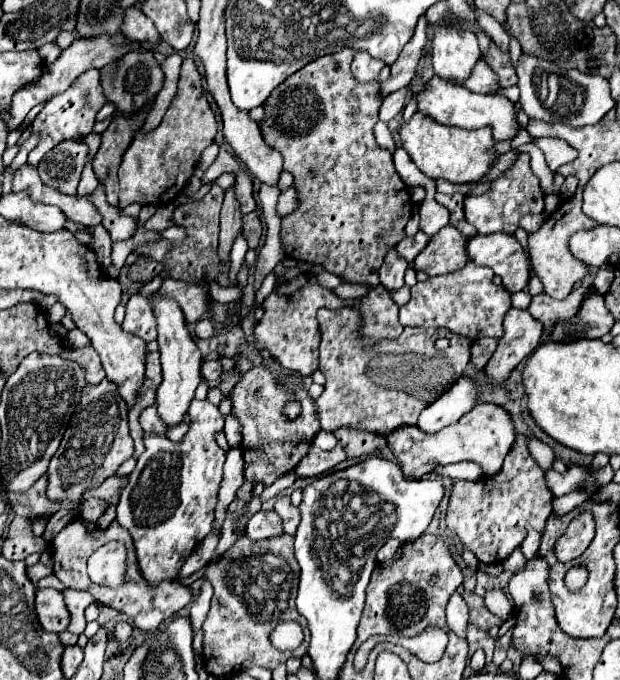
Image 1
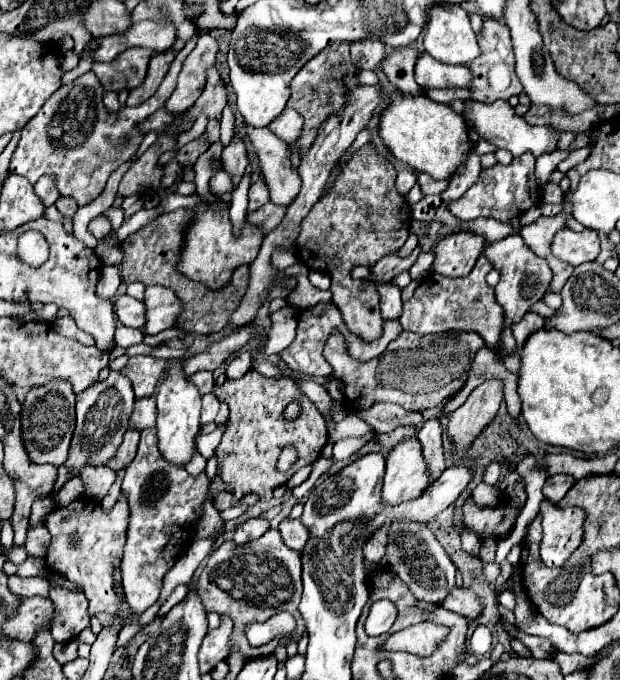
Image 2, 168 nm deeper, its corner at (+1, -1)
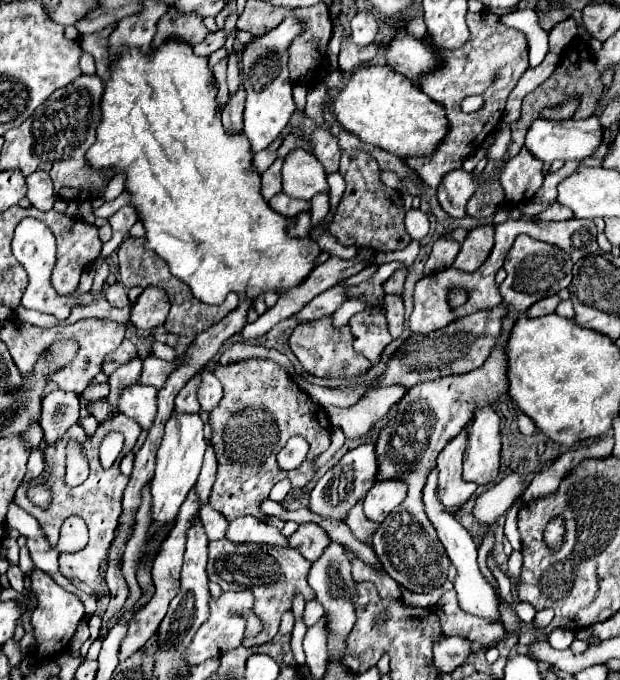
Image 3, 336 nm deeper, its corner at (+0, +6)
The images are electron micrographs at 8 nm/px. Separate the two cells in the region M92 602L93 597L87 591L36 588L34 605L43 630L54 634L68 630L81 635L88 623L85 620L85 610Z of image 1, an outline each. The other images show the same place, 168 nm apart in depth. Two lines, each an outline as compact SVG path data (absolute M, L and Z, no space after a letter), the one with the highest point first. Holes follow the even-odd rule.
M36 588L35 612L43 630L59 634L68 628L70 614L62 591Z
M66 588L62 591L65 605L70 614L67 630L73 634L81 635L88 622L85 620L86 608L94 602L91 593L83 590Z

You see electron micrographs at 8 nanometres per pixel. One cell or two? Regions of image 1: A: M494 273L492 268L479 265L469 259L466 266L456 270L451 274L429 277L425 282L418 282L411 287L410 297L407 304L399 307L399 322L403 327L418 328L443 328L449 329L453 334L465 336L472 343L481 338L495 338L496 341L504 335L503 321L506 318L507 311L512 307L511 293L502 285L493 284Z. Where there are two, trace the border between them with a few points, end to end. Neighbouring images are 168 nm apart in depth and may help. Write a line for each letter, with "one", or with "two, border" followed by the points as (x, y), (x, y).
A: one

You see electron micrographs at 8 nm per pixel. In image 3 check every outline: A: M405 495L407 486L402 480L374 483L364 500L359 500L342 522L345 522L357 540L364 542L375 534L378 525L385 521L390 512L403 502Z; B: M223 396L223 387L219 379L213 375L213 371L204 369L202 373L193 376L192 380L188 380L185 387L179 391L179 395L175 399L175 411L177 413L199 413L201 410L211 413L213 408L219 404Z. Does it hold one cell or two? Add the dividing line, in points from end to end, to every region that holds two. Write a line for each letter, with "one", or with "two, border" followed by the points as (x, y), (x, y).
A: two, border (363, 500), (363, 514), (377, 525)
B: two, border (201, 373), (196, 390), (200, 410)

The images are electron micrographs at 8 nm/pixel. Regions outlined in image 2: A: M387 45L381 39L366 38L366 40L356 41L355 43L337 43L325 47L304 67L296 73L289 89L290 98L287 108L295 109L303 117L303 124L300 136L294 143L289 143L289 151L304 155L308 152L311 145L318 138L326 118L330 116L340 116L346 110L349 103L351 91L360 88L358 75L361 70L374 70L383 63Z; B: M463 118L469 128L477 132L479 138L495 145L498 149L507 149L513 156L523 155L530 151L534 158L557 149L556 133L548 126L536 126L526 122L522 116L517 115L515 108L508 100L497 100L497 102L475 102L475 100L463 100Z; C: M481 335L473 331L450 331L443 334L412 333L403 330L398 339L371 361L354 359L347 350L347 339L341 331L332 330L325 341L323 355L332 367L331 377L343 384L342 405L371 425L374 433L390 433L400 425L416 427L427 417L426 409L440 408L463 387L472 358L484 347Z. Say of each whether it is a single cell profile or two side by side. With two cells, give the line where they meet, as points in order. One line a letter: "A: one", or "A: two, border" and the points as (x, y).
A: two, border (350, 44), (350, 60), (360, 70)
B: one
C: two, border (422, 412), (407, 410), (397, 403), (380, 401), (362, 410), (359, 414)

